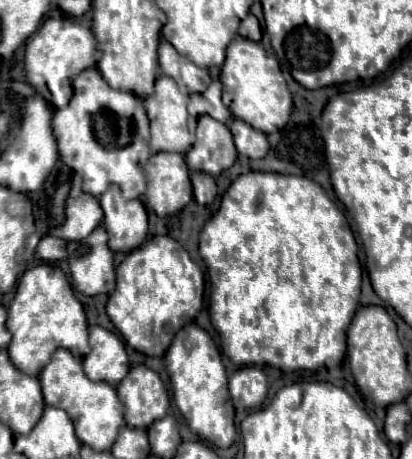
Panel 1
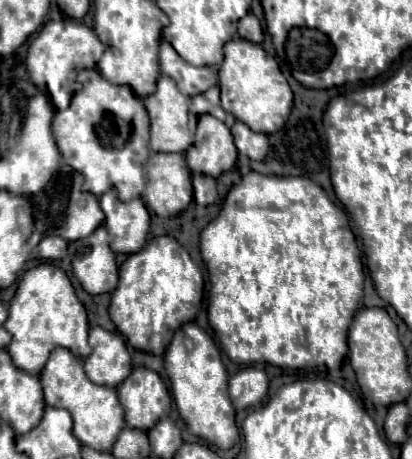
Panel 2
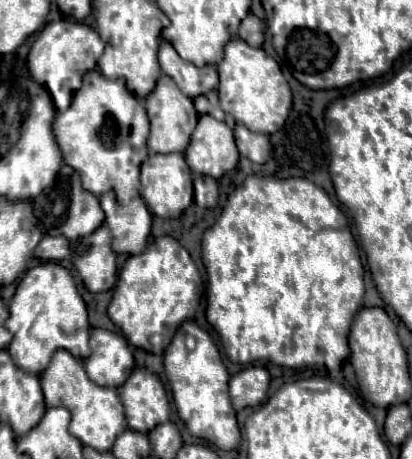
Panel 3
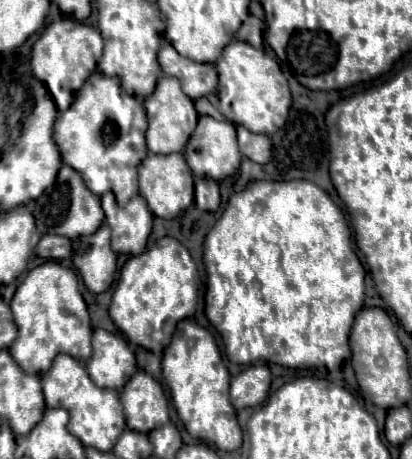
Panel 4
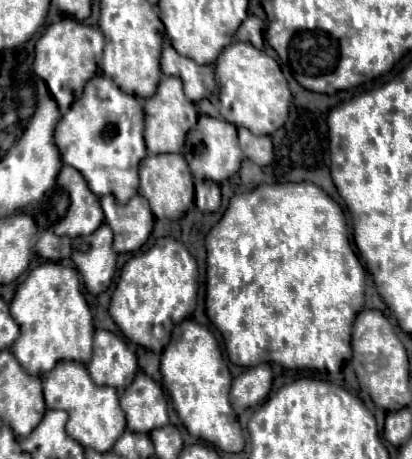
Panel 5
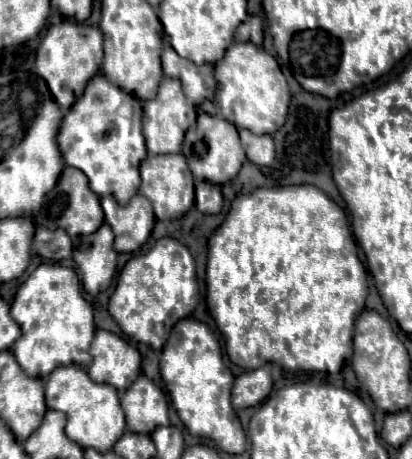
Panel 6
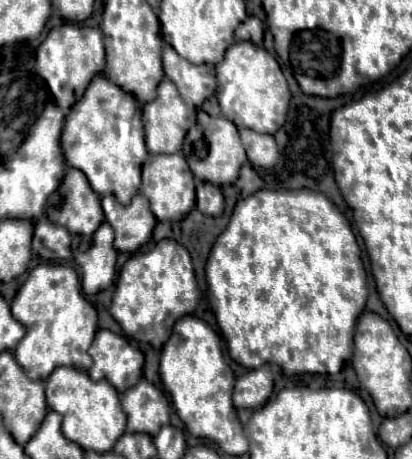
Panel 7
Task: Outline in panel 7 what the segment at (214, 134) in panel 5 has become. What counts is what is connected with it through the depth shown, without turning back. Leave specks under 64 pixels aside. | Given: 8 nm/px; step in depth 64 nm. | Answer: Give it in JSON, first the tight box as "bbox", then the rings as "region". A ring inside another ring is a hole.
{"bbox":[184,110,248,186],"region":[[[202,110],[198,112],[196,126],[188,130],[188,136],[184,140],[184,156],[188,160],[188,166],[194,174],[194,178],[206,180],[216,186],[226,186],[226,184],[236,182],[240,166],[248,160],[236,126],[230,120],[226,120],[224,116],[212,118],[210,114],[206,114]]]}

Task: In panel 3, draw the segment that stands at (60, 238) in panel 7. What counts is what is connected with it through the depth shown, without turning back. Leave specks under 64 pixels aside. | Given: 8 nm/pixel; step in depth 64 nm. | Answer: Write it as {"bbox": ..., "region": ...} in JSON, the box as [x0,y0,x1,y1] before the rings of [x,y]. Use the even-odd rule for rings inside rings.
{"bbox":[34,236,70,260],"region":[[[44,236],[34,250],[34,256],[42,260],[62,260],[70,254],[68,244],[70,242],[64,240],[64,236]]]}

